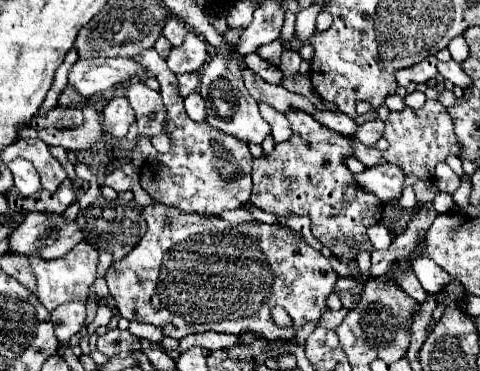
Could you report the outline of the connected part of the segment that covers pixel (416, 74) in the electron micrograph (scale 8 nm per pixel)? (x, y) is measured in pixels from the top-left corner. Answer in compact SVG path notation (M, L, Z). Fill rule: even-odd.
M428 56L428 58L422 60L420 64L414 64L414 66L410 66L410 68L398 70L398 72L396 72L396 82L398 82L400 86L408 88L412 82L414 82L414 84L422 84L422 82L432 80L436 74L438 74L438 70L436 70L436 56Z

